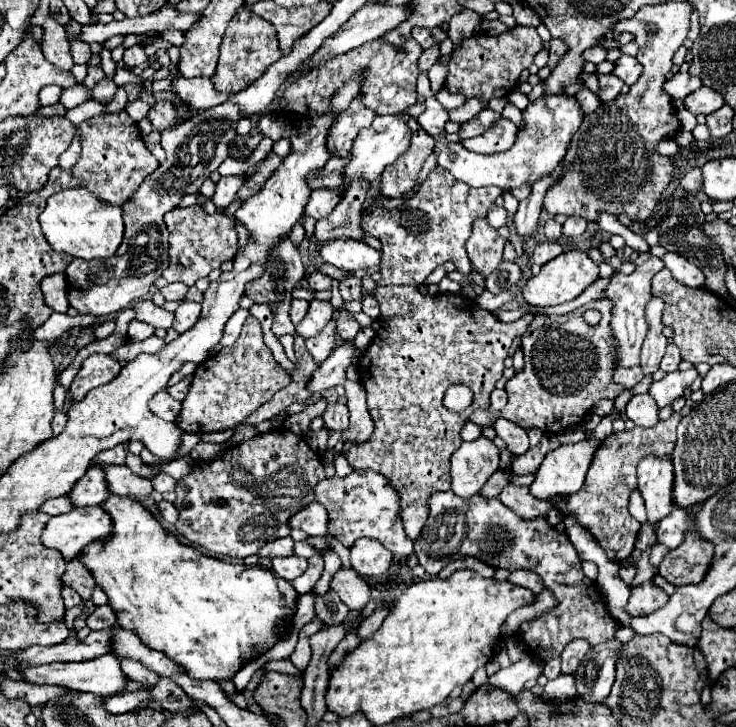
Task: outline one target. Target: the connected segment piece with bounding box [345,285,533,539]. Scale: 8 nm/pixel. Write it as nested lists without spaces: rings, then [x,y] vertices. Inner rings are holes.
[[[379,287],[375,297],[381,305],[383,317],[393,317],[387,325],[383,325],[371,345],[361,353],[357,371],[361,377],[361,385],[367,391],[367,407],[369,415],[375,423],[373,435],[363,443],[353,443],[345,453],[349,465],[359,469],[371,469],[383,475],[389,485],[399,491],[399,515],[403,519],[403,527],[409,539],[417,539],[421,527],[427,521],[429,507],[427,499],[435,491],[451,489],[449,475],[449,459],[463,443],[459,437],[461,427],[469,421],[469,415],[475,409],[489,409],[489,397],[495,389],[495,383],[503,375],[503,361],[509,353],[509,347],[515,335],[523,335],[533,321],[533,315],[525,315],[513,323],[499,321],[493,313],[481,309],[475,301],[463,295],[429,295],[421,293],[417,287]],[[461,383],[473,391],[473,405],[461,413],[451,413],[443,407],[443,395],[447,387]]]

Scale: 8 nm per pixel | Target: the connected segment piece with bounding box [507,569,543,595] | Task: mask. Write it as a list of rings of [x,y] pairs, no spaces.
[[[513,571],[509,577],[507,577],[507,581],[509,583],[513,583],[513,585],[521,585],[521,587],[525,587],[525,589],[529,589],[531,593],[541,593],[543,591],[543,585],[541,585],[541,579],[537,579],[537,575],[535,573],[529,573],[529,571]]]

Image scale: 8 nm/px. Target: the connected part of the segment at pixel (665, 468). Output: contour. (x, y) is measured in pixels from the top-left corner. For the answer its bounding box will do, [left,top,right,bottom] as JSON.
[637,457,673,527]

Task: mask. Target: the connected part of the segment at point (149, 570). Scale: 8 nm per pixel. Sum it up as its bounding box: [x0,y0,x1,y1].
[79,495,297,679]

